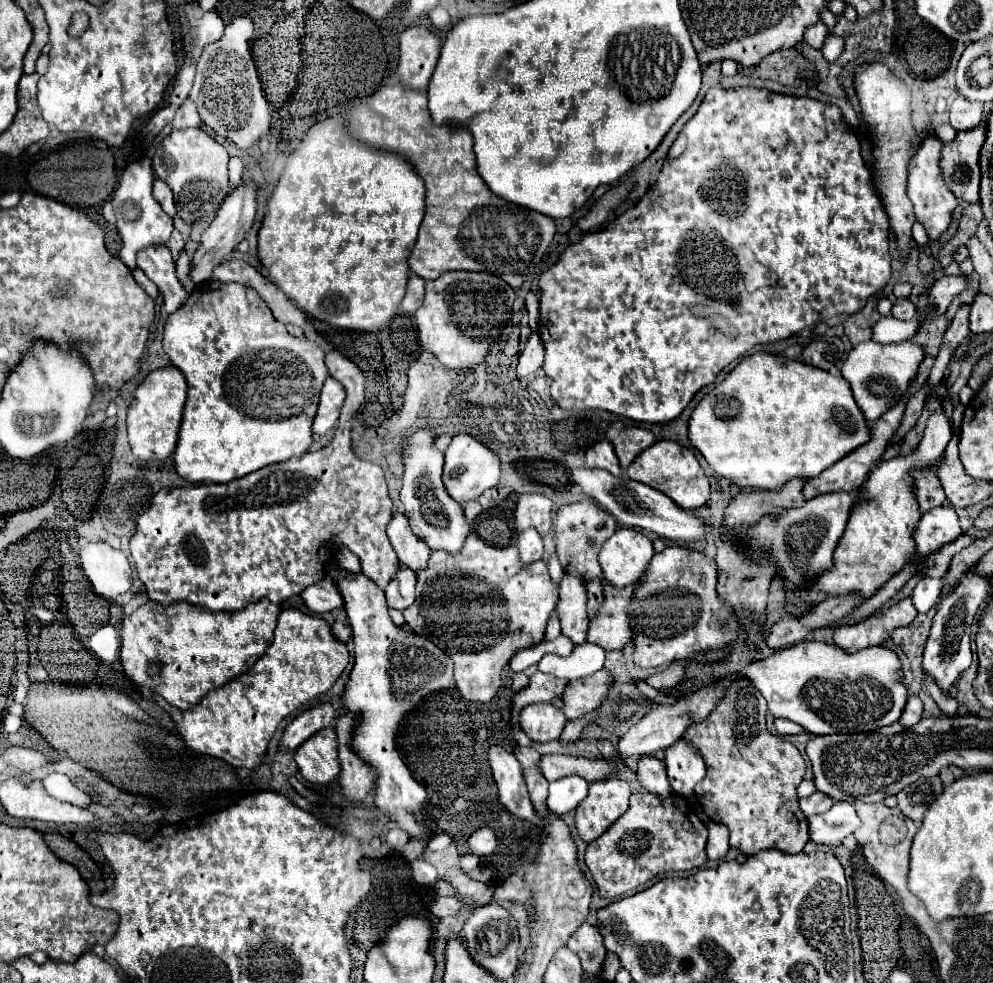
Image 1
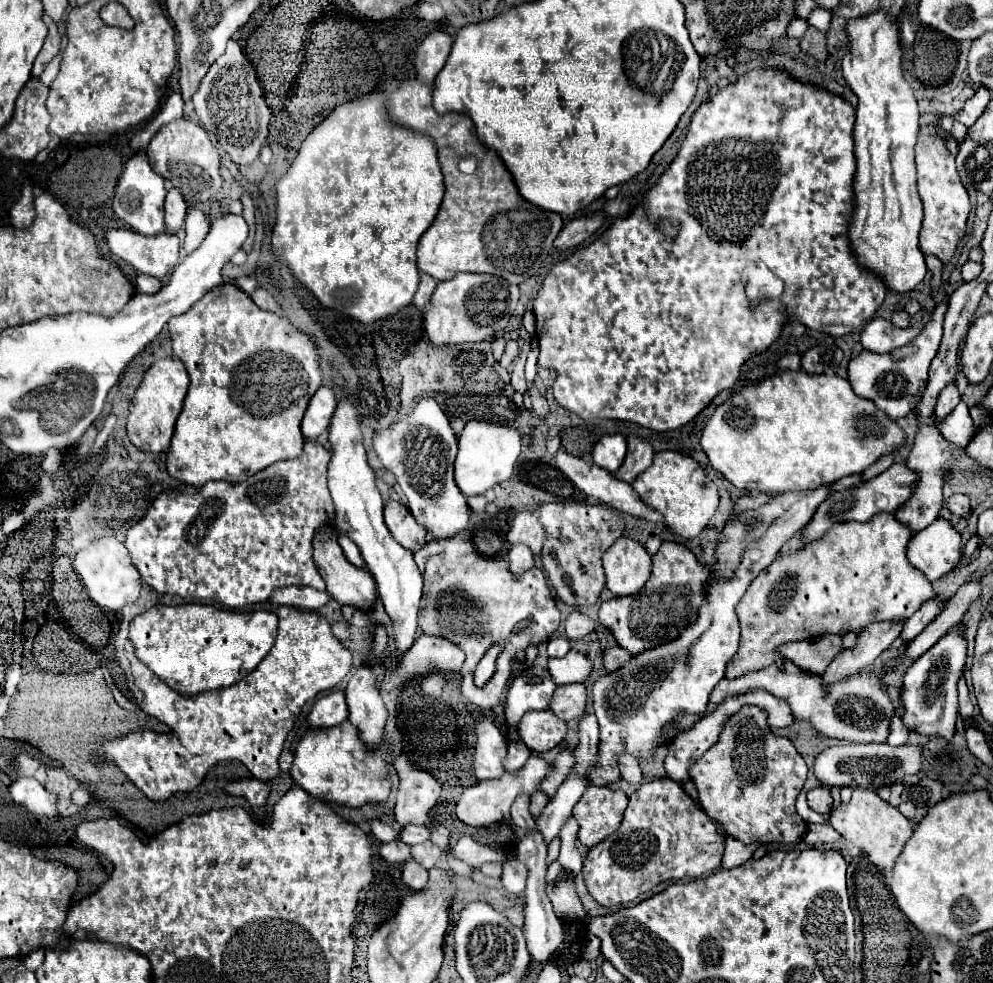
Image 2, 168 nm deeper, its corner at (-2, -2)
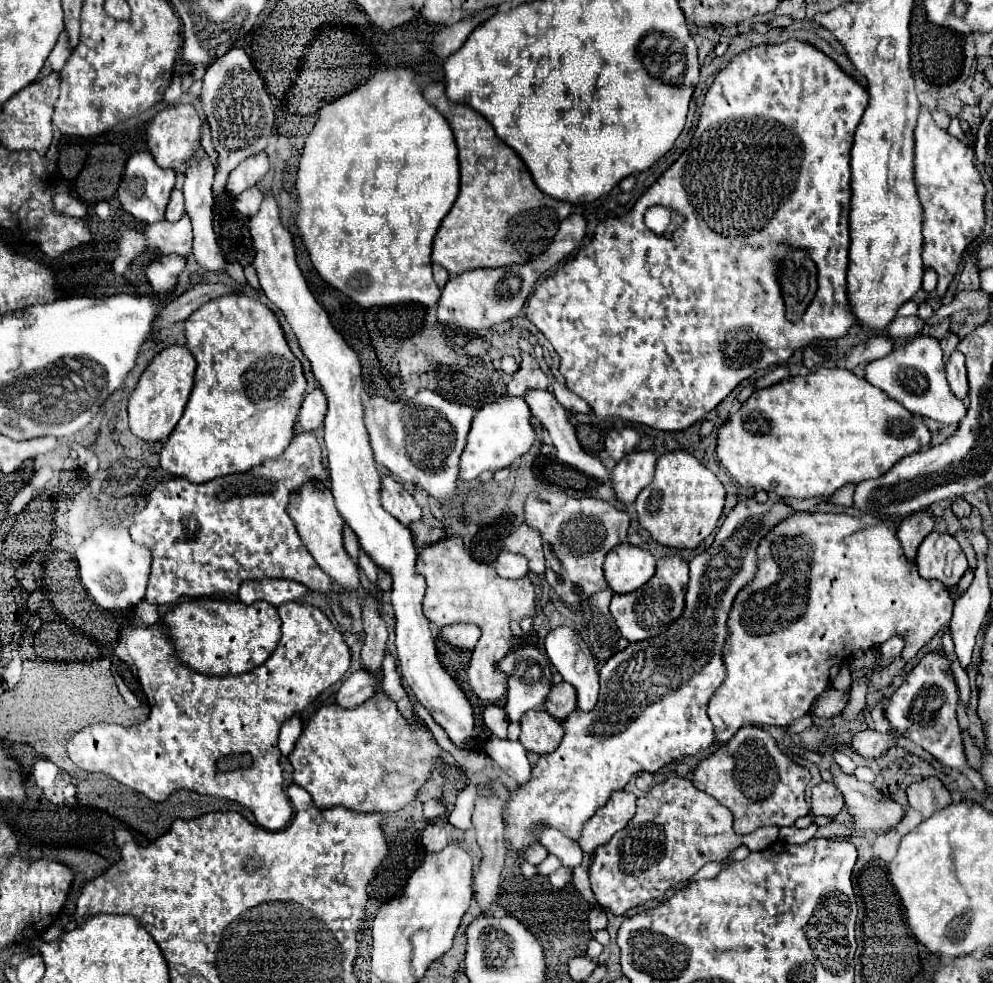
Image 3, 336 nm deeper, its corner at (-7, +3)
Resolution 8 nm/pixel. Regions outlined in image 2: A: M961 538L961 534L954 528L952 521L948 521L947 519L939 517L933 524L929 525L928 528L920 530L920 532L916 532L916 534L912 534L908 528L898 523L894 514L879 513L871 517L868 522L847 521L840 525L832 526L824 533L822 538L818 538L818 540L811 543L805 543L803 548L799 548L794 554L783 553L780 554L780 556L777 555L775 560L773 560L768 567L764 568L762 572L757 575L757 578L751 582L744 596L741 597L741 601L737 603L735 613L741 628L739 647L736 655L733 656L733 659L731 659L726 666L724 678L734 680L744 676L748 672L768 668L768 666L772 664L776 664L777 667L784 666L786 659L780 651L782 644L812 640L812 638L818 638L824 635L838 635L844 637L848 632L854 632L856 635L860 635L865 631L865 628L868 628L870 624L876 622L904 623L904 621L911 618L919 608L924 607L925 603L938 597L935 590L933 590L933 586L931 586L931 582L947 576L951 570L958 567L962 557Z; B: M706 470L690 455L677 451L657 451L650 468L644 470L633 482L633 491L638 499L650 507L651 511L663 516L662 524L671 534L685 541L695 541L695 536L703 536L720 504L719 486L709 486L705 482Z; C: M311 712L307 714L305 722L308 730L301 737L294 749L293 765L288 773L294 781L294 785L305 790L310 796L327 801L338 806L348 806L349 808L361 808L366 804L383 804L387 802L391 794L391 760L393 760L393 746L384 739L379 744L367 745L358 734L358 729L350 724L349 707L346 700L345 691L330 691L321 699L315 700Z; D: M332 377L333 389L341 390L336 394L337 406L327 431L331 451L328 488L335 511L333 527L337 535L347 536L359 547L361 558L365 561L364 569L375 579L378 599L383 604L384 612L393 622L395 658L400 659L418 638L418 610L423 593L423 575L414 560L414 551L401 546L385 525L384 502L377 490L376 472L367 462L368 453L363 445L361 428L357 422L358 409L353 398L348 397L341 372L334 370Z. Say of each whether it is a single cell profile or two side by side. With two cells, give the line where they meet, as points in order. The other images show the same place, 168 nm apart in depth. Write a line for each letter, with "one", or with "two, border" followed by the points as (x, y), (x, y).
A: two, border (912, 534), (907, 542), (906, 557), (930, 582)
B: one
C: two, border (347, 719), (337, 725), (308, 729)
D: one

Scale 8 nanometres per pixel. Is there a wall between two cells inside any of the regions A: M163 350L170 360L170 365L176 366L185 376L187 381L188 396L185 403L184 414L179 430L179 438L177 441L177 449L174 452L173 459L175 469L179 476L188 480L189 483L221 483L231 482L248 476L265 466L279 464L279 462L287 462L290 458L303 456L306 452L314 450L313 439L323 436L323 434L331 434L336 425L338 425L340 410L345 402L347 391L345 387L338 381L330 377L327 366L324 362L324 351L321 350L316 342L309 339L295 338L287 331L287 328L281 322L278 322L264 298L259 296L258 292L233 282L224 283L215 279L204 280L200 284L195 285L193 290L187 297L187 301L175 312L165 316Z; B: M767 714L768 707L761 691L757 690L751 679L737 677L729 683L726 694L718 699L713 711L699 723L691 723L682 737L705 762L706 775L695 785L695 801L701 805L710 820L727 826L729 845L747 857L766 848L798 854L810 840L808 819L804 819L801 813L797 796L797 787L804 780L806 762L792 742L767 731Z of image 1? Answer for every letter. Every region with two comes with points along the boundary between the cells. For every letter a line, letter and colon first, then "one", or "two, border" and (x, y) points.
A: two, border (329, 377), (323, 382), (320, 389), (318, 408), (312, 423), (311, 429), (315, 437)
B: one

